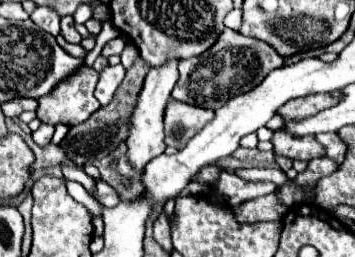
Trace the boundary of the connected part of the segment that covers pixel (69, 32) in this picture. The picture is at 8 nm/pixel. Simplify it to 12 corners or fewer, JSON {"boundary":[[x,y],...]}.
{"boundary":[[62,16],[62,36],[66,42],[80,44],[72,16]]}

